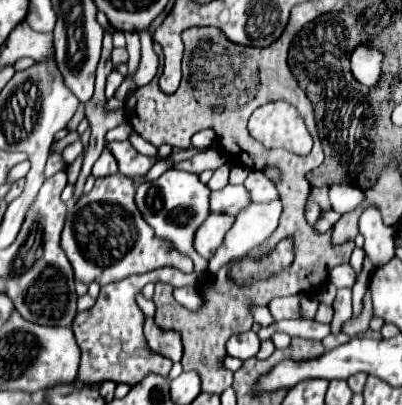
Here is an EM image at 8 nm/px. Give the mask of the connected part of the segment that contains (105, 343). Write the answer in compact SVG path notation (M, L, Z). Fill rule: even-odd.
M157 268L147 274L139 276L129 276L125 280L101 286L97 304L87 310L79 312L75 318L75 324L71 326L77 338L77 344L81 348L81 366L79 366L79 376L75 384L87 384L87 386L101 386L101 382L115 382L115 384L129 384L135 386L149 374L159 374L165 376L169 374L173 362L169 358L163 358L155 352L149 350L145 336L143 336L143 312L139 310L135 302L135 294L143 290L147 282L165 282L171 286L193 286L197 288L201 280L205 278L207 272L191 272L183 274L175 268Z

